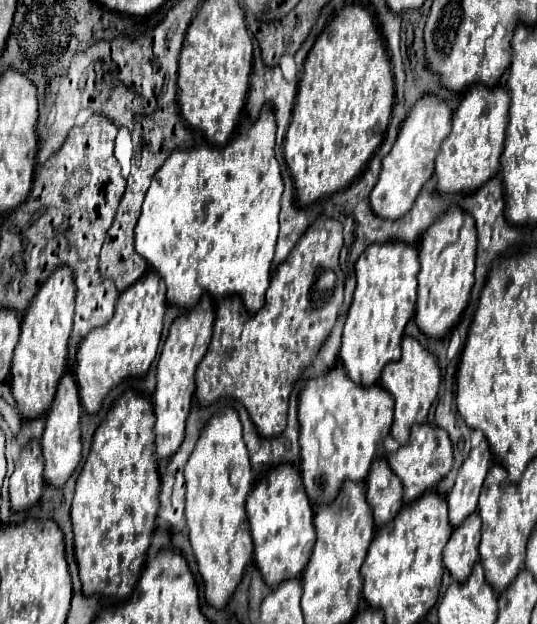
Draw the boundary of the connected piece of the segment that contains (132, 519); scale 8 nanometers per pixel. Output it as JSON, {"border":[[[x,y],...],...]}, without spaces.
{"border":[[[126,391],[108,411],[106,419],[98,425],[92,437],[90,455],[78,475],[76,493],[72,499],[72,529],[74,551],[80,567],[80,581],[84,593],[98,593],[104,597],[130,597],[134,585],[140,579],[150,537],[154,531],[154,519],[158,511],[158,487],[160,475],[154,461],[154,411],[148,397],[134,391]]]}

